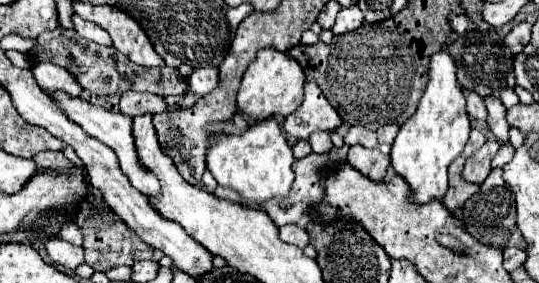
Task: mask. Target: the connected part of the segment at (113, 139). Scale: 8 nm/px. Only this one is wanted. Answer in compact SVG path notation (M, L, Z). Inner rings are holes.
M56 93L56 95L52 95L52 99L54 99L54 103L60 109L64 109L64 113L70 117L70 121L76 121L88 135L92 135L94 139L102 141L110 149L114 149L114 153L116 153L116 157L120 161L120 169L130 179L130 185L134 189L138 189L146 197L158 197L158 193L160 193L160 181L158 181L158 177L152 171L148 171L140 163L138 151L136 151L136 145L134 145L134 137L132 137L132 117L108 111L104 107L94 107L92 103L82 101L78 97L66 97L66 93Z

